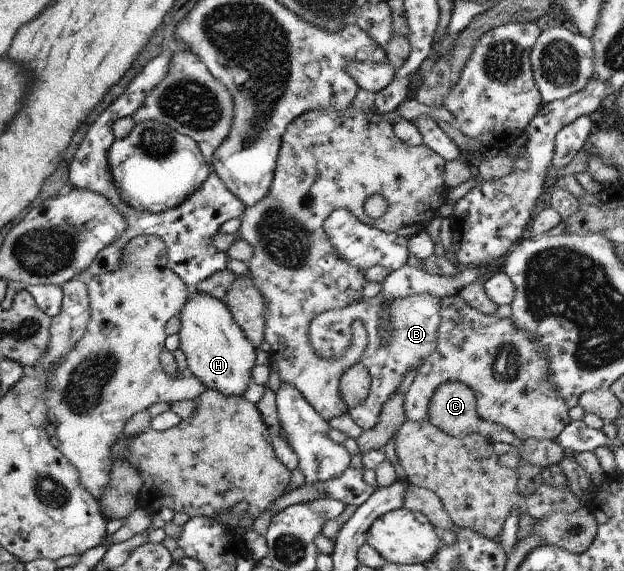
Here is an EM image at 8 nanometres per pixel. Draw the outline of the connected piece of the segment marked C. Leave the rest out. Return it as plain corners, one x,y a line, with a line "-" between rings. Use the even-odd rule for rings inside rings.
464,382
441,383
436,388
429,403
427,420
432,425
438,427
438,429
444,430
446,433
456,437
464,437
469,433
476,432
493,443
504,442
511,446
516,446
520,441
514,433
508,431
503,425
484,421
478,415
476,394

